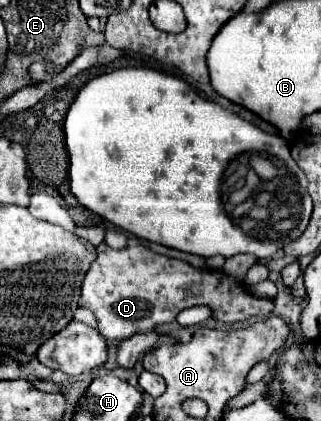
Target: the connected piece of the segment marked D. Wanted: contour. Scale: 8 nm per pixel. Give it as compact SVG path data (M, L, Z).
M129 238L121 250L113 250L103 242L97 246L97 260L83 280L79 306L93 310L99 322L99 334L107 340L125 340L133 334L155 330L161 324L173 322L181 310L197 304L209 306L211 316L227 324L243 322L251 316L267 316L275 308L271 298L251 294L243 282L221 272L195 268L183 260L155 254L141 246L137 238Z

